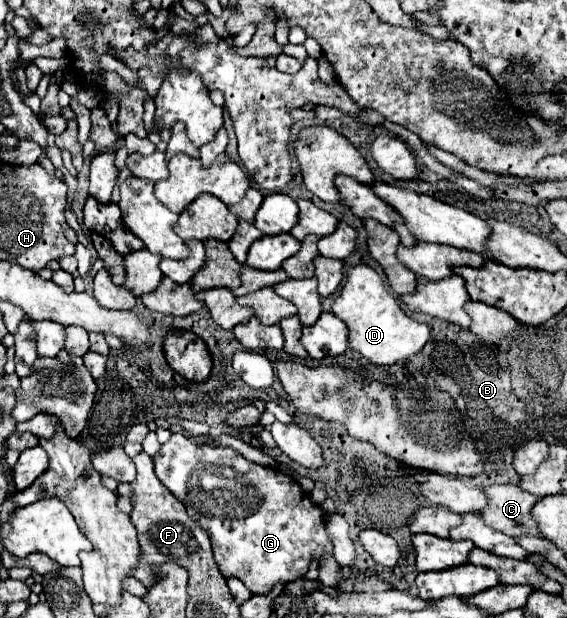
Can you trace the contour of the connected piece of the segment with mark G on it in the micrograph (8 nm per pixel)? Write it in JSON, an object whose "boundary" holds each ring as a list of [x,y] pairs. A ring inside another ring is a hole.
{"boundary":[[[172,434],[154,456],[154,470],[210,534],[222,576],[242,580],[252,594],[268,594],[278,582],[304,576],[312,560],[322,566],[322,556],[334,550],[326,532],[326,514],[310,494],[292,476],[248,462],[232,448],[196,446],[186,436]]]}

